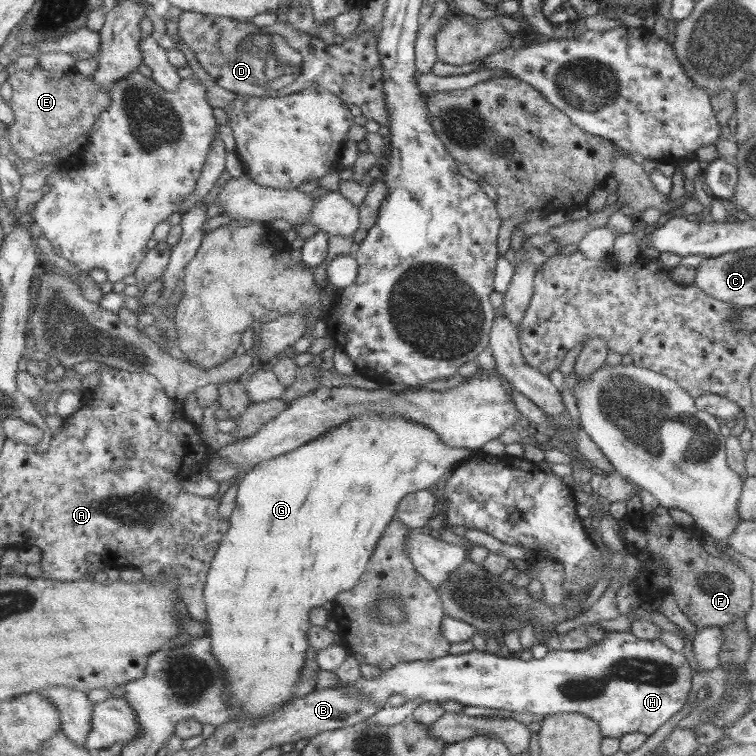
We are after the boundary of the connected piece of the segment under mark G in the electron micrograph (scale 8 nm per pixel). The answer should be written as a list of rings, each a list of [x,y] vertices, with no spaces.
[[[367,412],[351,417],[349,421],[332,428],[323,436],[304,444],[299,449],[258,464],[245,474],[244,479],[239,483],[237,506],[230,518],[230,530],[220,543],[218,555],[215,556],[211,565],[204,588],[212,652],[226,674],[226,698],[228,698],[229,704],[242,710],[240,717],[235,721],[252,722],[252,720],[266,718],[268,714],[282,710],[282,706],[294,697],[293,692],[297,688],[297,682],[301,680],[301,670],[305,668],[305,658],[307,658],[307,650],[310,646],[308,630],[311,625],[312,609],[319,606],[330,607],[342,592],[356,588],[362,582],[363,573],[367,570],[372,560],[371,557],[374,556],[378,542],[382,539],[387,527],[394,521],[399,503],[405,496],[423,489],[438,490],[449,474],[447,472],[449,466],[457,465],[471,454],[470,449],[447,446],[437,431],[422,424],[407,421],[401,417],[401,414],[379,413],[379,415],[375,415],[375,413]]]

